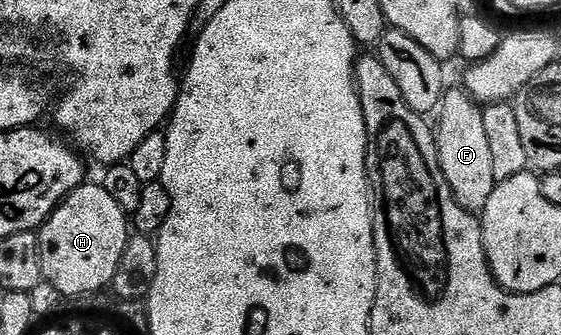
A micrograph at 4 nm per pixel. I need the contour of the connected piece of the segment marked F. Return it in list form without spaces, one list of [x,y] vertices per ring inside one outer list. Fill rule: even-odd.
[[[449,88],[441,97],[436,118],[435,137],[439,168],[455,200],[459,200],[462,208],[480,212],[485,209],[487,200],[491,200],[491,192],[498,184],[495,180],[495,167],[491,161],[491,147],[483,125],[483,109],[464,89]]]

